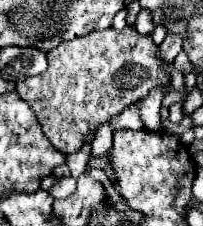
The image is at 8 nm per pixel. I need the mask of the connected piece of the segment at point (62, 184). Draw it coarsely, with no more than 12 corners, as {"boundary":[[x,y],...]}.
{"boundary":[[74,176],[58,178],[48,190],[54,198],[68,198],[76,188]]}

